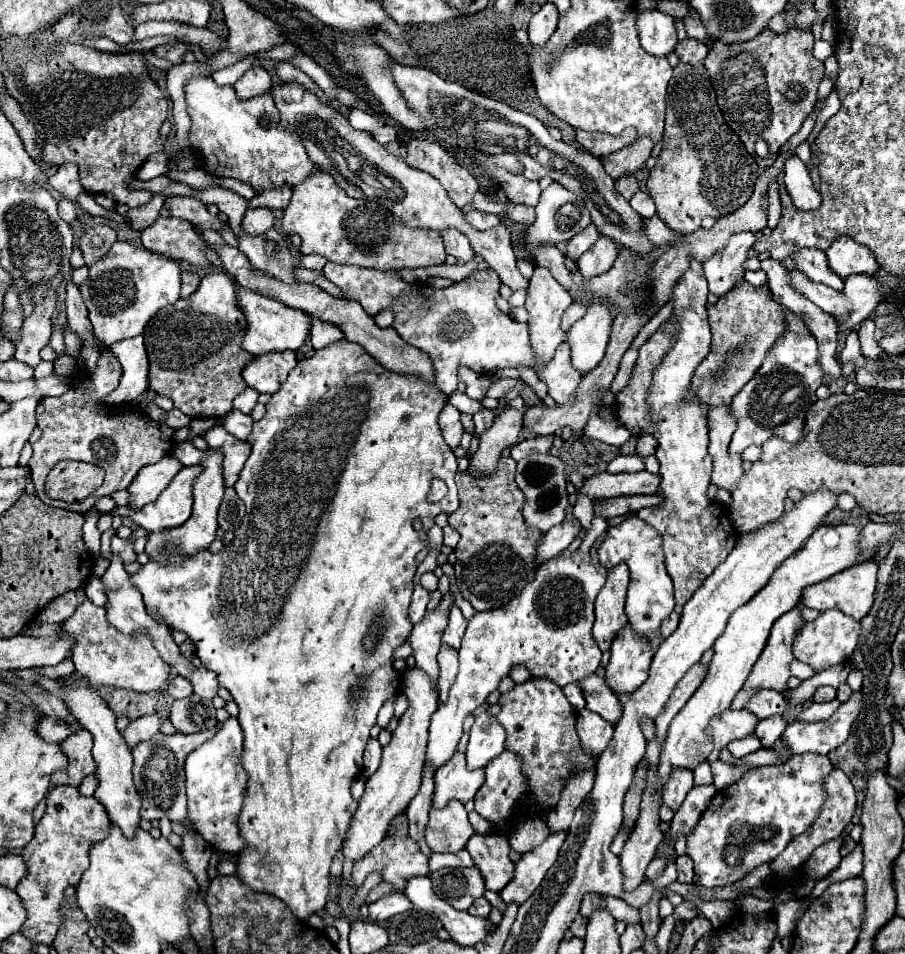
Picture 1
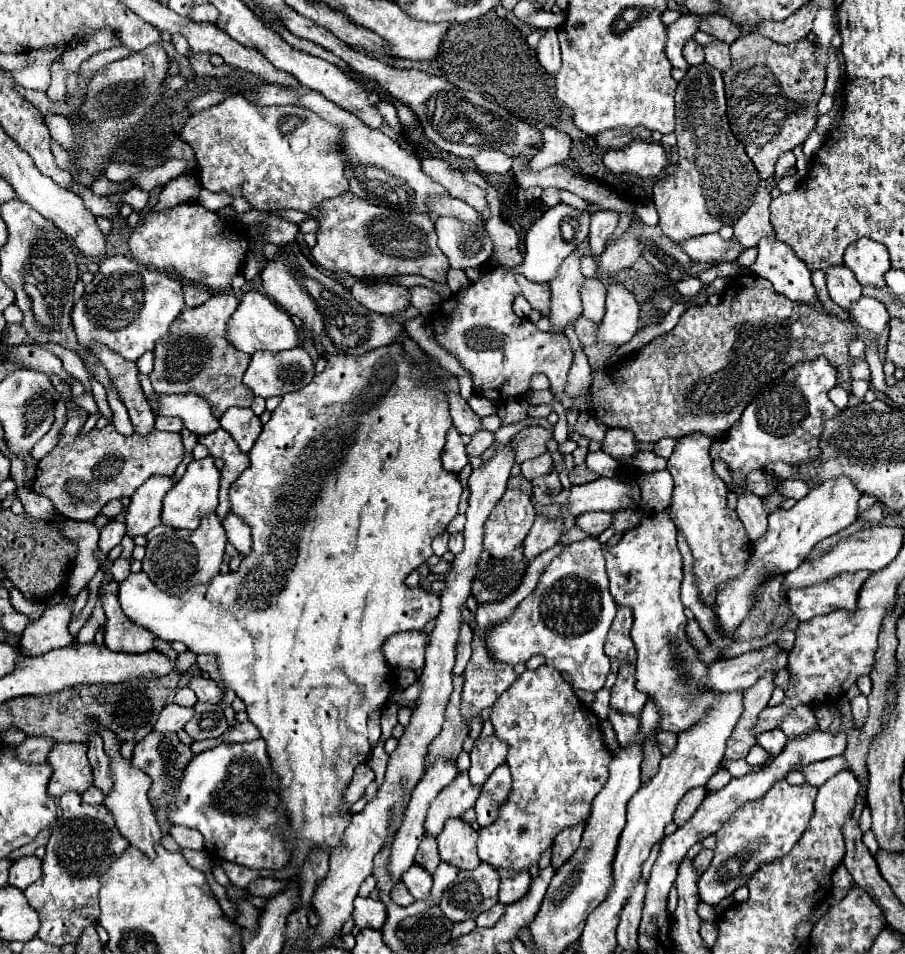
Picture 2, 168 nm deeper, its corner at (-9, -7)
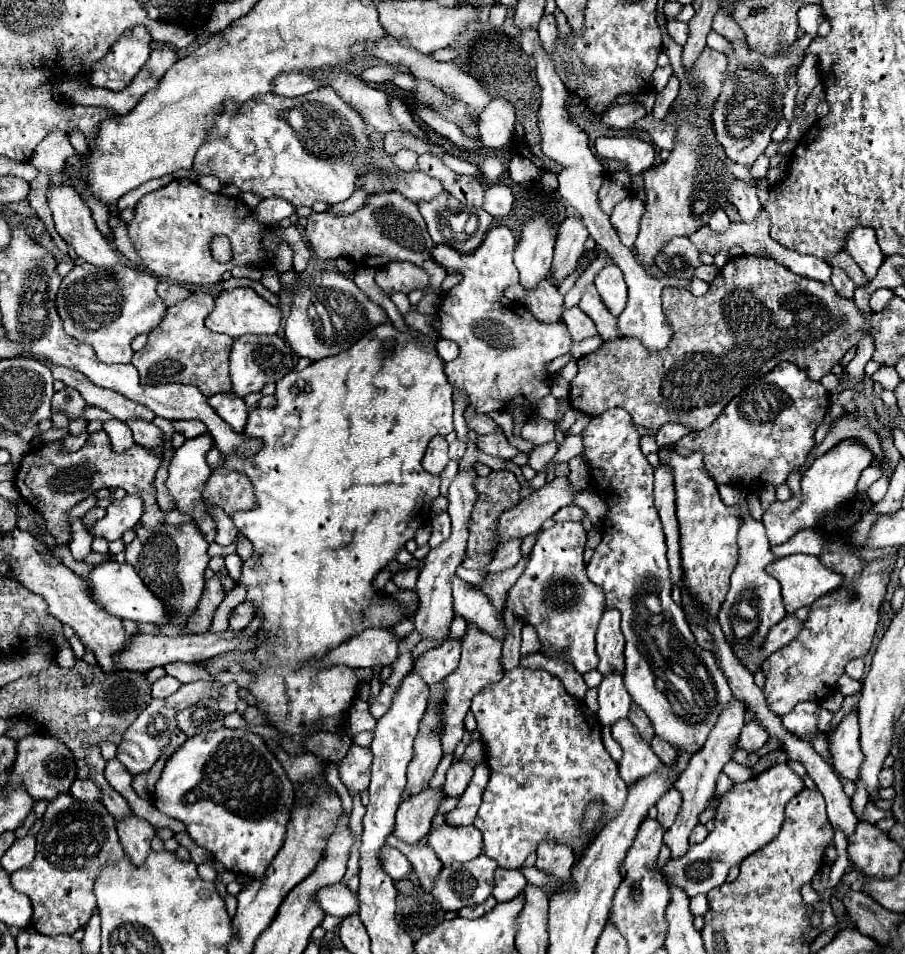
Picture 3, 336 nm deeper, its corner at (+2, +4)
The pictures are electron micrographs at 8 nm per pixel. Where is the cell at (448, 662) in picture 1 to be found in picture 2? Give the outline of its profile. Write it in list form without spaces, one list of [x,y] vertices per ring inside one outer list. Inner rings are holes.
[[[459,675],[453,677],[453,693],[447,703],[445,723],[441,733],[429,745],[427,767],[431,767],[439,757],[455,761],[457,755],[461,753],[463,739],[467,737],[467,729],[463,727],[463,717],[461,717],[461,691],[463,691],[461,687],[463,687],[463,677]]]

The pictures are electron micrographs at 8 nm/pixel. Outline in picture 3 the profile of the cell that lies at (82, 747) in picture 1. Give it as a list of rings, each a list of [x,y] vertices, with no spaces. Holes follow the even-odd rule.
[[[54,736],[44,738],[22,738],[18,742],[18,756],[12,766],[12,774],[8,786],[24,786],[34,800],[52,800],[60,792],[68,792],[72,782],[76,780],[76,762],[66,744],[56,740]]]

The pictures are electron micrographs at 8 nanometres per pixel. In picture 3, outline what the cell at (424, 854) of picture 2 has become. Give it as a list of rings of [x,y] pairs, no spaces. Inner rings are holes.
[[[390,834],[390,838],[386,840],[388,846],[394,846],[398,848],[412,864],[414,872],[418,874],[418,882],[422,886],[422,890],[430,892],[432,890],[432,884],[438,876],[438,872],[442,870],[442,864],[440,860],[434,856],[432,848],[430,846],[422,846],[422,844],[404,844],[400,838],[396,838],[394,834]]]

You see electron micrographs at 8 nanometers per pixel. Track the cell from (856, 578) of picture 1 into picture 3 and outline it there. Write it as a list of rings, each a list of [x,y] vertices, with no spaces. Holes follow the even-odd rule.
[[[792,554],[792,556],[778,558],[776,562],[768,566],[768,574],[782,584],[782,598],[784,598],[784,608],[788,614],[792,614],[794,610],[802,606],[810,606],[820,596],[840,588],[840,584],[844,582],[844,576],[826,568],[818,556],[808,556],[808,554]]]

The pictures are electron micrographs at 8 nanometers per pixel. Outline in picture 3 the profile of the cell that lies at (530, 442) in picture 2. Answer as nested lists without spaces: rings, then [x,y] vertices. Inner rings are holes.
[[[494,432],[494,434],[486,434],[486,436],[478,436],[478,450],[490,454],[490,456],[498,456],[504,460],[512,460],[518,454],[518,448],[514,448],[508,438],[504,436],[504,432]]]

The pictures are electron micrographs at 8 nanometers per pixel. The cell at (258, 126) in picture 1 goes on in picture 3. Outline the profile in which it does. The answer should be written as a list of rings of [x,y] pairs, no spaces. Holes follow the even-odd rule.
[[[318,88],[310,94],[298,98],[284,98],[276,94],[256,96],[244,104],[234,104],[228,100],[212,120],[208,136],[194,158],[194,168],[200,174],[216,176],[222,184],[234,184],[240,192],[252,192],[260,198],[284,198],[292,206],[312,206],[322,200],[326,204],[338,204],[352,196],[356,190],[354,176],[354,156],[356,150],[362,154],[368,146],[368,128],[358,116],[358,112],[342,102],[332,88]],[[298,110],[302,114],[302,126],[294,128],[290,124],[290,112]]]

